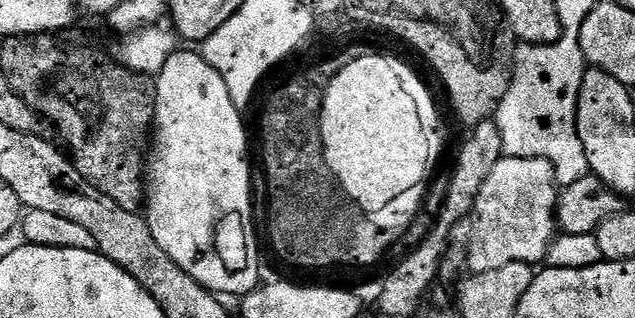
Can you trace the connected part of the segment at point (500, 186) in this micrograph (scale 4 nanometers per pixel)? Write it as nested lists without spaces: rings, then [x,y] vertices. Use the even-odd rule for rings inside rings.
[[[502,157],[473,204],[473,238],[467,249],[469,273],[496,271],[506,263],[527,263],[540,266],[549,254],[557,228],[557,173],[551,163],[534,157]]]

